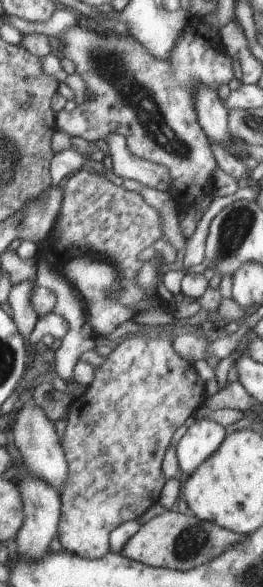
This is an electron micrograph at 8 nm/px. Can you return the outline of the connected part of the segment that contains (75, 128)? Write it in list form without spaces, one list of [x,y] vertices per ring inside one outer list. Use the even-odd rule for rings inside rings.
[[[198,22],[198,26],[189,26],[186,24],[182,32],[177,34],[167,59],[159,59],[158,57],[151,55],[147,51],[147,48],[140,41],[137,41],[132,35],[125,34],[121,36],[108,30],[96,32],[93,29],[73,25],[64,29],[52,39],[55,48],[54,53],[59,57],[68,58],[68,60],[74,64],[73,72],[78,74],[78,76],[80,76],[80,78],[84,81],[85,89],[88,90],[89,94],[89,98],[86,100],[84,99],[82,104],[77,104],[73,110],[66,111],[62,109],[61,111],[57,112],[56,124],[58,125],[58,128],[66,134],[67,138],[71,136],[78,136],[78,138],[83,138],[86,142],[89,142],[92,145],[101,144],[104,146],[104,141],[109,136],[109,133],[117,133],[118,135],[122,135],[125,138],[127,149],[135,157],[141,158],[147,163],[147,165],[160,165],[161,167],[167,168],[171,178],[170,196],[178,195],[178,198],[180,198],[181,195],[186,195],[186,203],[184,204],[175,200],[178,204],[180,204],[183,216],[187,214],[189,208],[194,204],[197,198],[208,196],[211,198],[214,197],[213,172],[217,167],[217,162],[215,161],[211,144],[207,139],[208,136],[205,134],[204,130],[202,130],[200,122],[198,122],[197,114],[195,113],[195,100],[193,99],[193,95],[195,94],[195,91],[199,85],[205,85],[209,89],[217,90],[217,88],[222,86],[222,84],[228,85],[233,78],[230,57],[224,52],[223,46],[218,44],[218,32],[219,30],[216,27],[210,26],[206,23],[202,24],[202,22]]]

